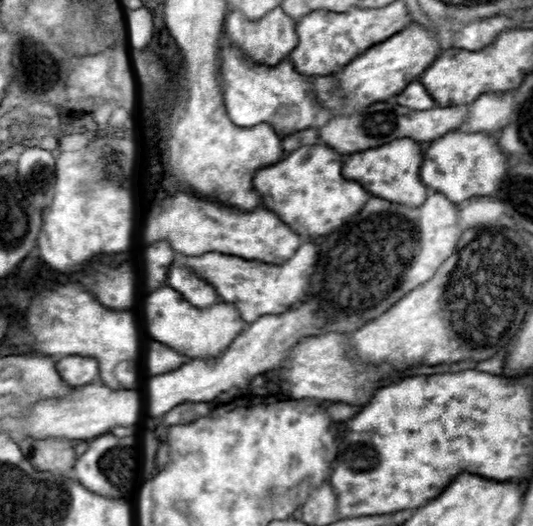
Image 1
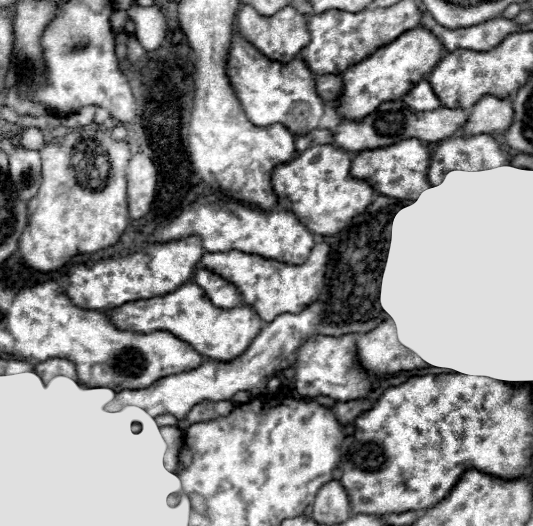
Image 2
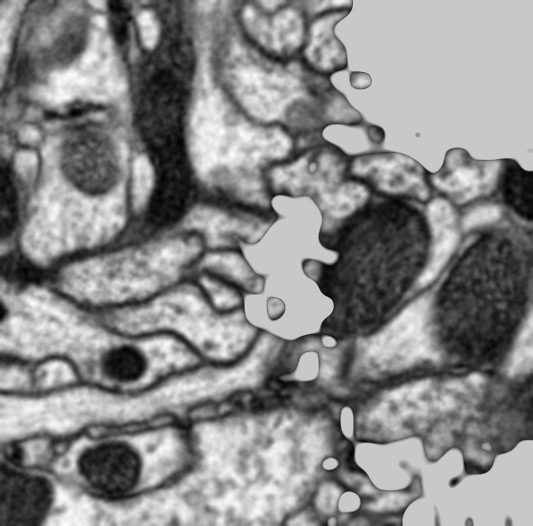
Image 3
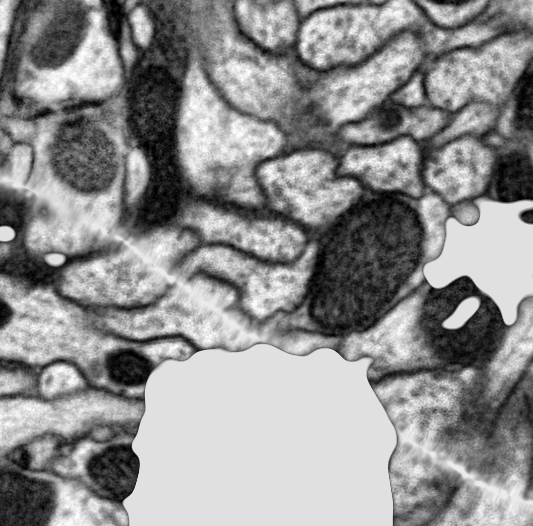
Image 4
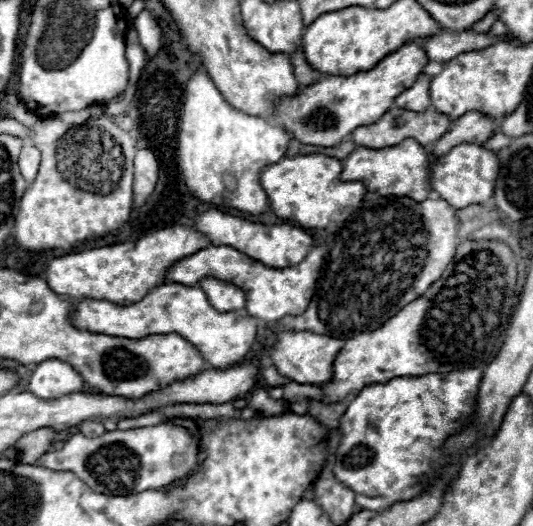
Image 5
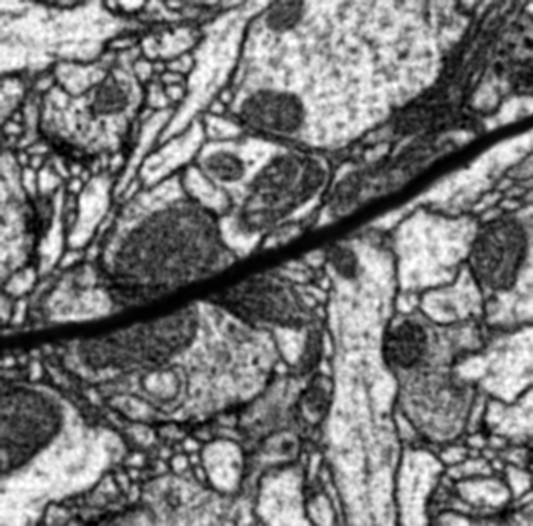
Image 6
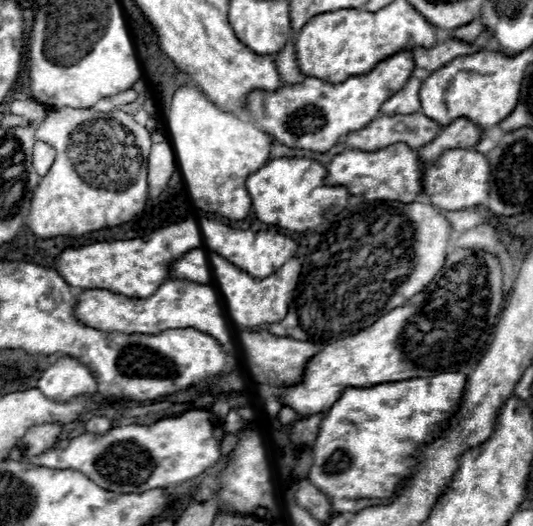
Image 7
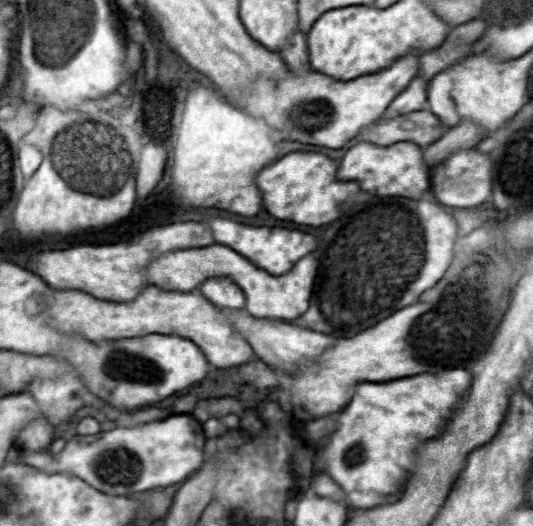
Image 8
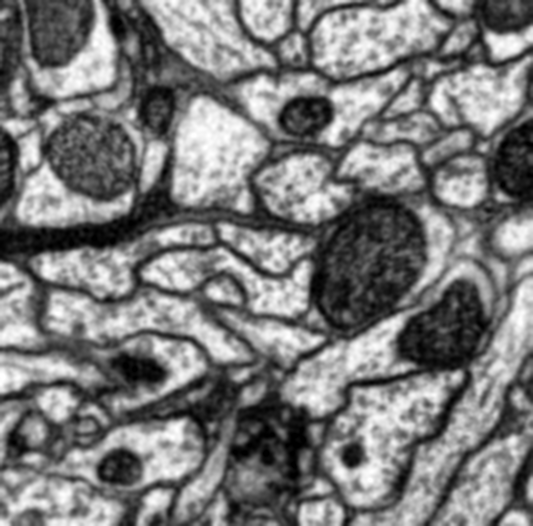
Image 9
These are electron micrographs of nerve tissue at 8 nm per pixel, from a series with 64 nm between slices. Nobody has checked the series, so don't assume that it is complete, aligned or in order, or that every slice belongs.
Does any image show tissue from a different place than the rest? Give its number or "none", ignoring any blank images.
6

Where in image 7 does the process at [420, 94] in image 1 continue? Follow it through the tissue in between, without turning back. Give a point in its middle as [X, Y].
[406, 103]

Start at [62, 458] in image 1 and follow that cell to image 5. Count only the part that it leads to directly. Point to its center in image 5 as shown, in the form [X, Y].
[27, 451]

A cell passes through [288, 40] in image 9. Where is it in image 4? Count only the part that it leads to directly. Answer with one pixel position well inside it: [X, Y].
[307, 77]

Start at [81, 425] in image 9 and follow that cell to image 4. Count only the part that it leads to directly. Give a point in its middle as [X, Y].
[100, 434]

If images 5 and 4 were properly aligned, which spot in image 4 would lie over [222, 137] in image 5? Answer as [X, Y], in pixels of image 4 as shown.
[216, 134]

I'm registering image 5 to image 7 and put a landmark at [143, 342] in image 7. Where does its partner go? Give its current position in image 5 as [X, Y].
[127, 347]

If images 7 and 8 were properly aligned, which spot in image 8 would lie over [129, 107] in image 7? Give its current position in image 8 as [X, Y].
[115, 111]

